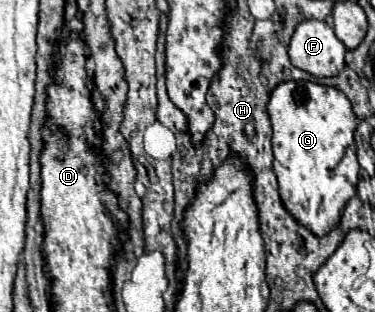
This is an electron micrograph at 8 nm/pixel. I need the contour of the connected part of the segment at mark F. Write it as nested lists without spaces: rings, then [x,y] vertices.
[[[306,20],[296,28],[288,44],[288,56],[292,66],[316,78],[336,76],[346,66],[346,46],[326,22],[318,20]]]

